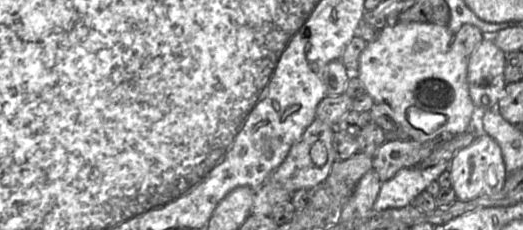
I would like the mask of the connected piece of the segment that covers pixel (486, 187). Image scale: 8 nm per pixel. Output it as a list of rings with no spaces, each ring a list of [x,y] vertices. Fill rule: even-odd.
[[[488,134],[478,137],[470,146],[460,149],[450,160],[452,188],[461,201],[484,195],[494,195],[502,190],[507,179],[505,163],[499,144]]]

